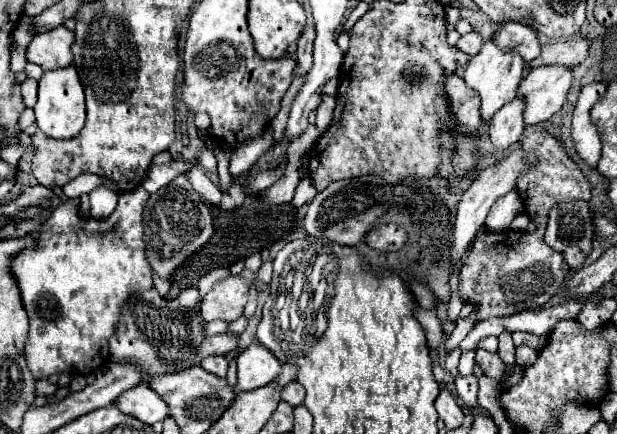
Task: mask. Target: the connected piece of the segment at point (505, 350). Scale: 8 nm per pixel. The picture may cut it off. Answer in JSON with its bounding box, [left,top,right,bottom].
[498,332,514,364]

